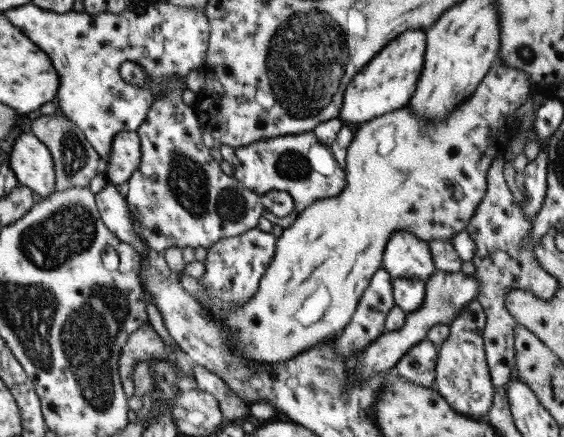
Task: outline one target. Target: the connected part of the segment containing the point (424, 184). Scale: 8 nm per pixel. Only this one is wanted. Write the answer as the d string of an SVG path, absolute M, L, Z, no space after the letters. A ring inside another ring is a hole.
M498 61L494 62L488 74L483 76L483 80L472 92L471 96L467 97L461 105L457 105L454 111L446 114L440 121L422 121L407 105L403 105L401 109L392 110L390 113L382 114L381 116L366 120L353 127L353 136L351 142L346 148L344 177L344 189L334 197L319 199L312 202L301 210L300 214L293 220L293 223L282 230L279 238L275 241L275 252L269 266L265 269L263 276L259 279L255 294L245 303L236 306L234 310L222 308L219 300L209 298L209 312L211 318L217 321L224 329L228 330L228 341L230 347L248 362L248 368L251 365L265 365L269 367L274 365L275 361L286 361L291 357L303 353L307 348L314 344L323 342L325 339L331 339L333 335L339 333L342 328L349 322L349 319L354 313L359 297L366 289L373 273L382 266L382 254L384 246L387 244L388 238L398 230L406 230L428 243L431 240L449 240L454 234L465 231L469 219L474 214L476 206L483 198L486 191L486 170L495 158L502 156L506 151L507 145L512 137L515 137L518 132L520 122L518 121L518 108L526 103L528 93L532 92L527 80L527 74L523 74L520 70L502 65Z

